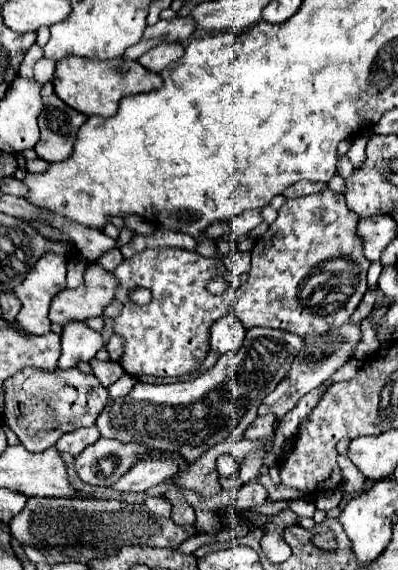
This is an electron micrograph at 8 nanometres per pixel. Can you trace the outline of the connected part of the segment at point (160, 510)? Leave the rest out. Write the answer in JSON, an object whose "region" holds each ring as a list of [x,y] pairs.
{"region":[[[162,496],[148,498],[148,500],[144,502],[144,506],[146,506],[152,514],[156,514],[156,516],[170,516],[170,502],[168,502],[166,498],[162,498]]]}

